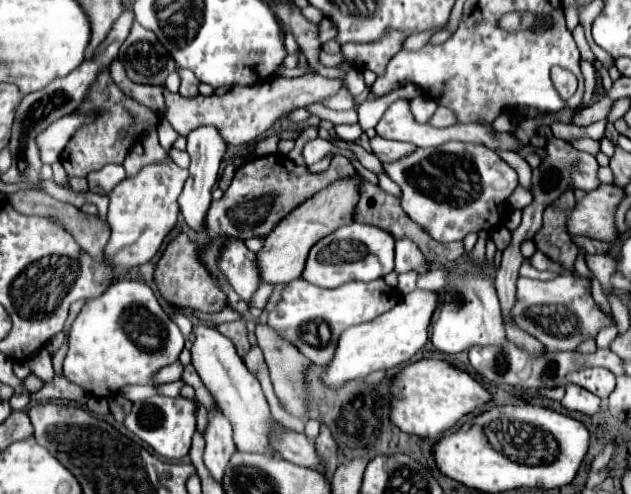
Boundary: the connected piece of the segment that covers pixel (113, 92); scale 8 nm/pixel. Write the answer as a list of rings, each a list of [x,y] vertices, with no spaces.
[[[103,71],[97,77],[89,91],[89,97],[85,99],[85,103],[81,103],[81,107],[97,107],[103,111],[103,115],[93,125],[81,127],[69,141],[69,147],[63,149],[61,163],[69,177],[87,177],[91,171],[99,171],[109,163],[123,163],[123,159],[127,157],[129,149],[133,147],[143,129],[143,121],[157,123],[157,115],[153,111],[141,107],[139,103],[135,103],[119,91],[119,87],[111,81],[109,71]]]

